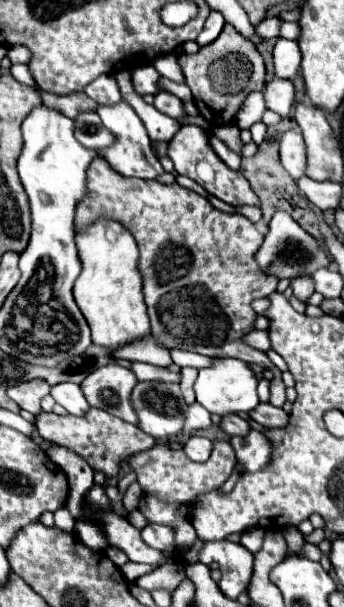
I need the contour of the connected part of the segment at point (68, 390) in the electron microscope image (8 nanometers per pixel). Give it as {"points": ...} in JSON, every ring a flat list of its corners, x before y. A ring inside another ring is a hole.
{"points":[[62,382,62,384,56,384,52,386,52,398,64,406,68,410,68,414,74,414,74,416,82,416,88,412,88,402,80,390,78,384,74,382]]}

